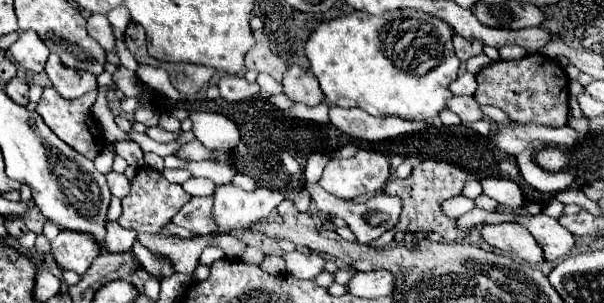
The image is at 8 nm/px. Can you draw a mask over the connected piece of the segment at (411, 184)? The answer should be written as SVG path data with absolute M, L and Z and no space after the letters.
M426 159L422 161L410 177L406 179L392 179L384 193L388 195L398 195L402 199L402 213L400 213L400 221L392 231L386 231L386 235L382 235L378 241L374 241L374 247L384 247L394 239L396 231L406 231L406 233L418 233L418 231L426 231L426 233L440 233L446 241L456 241L460 237L466 235L466 231L460 231L456 227L454 219L444 217L440 203L452 195L460 195L464 189L464 183L468 181L468 175L464 171L460 171L456 165L444 163L444 161L434 161L434 159Z

